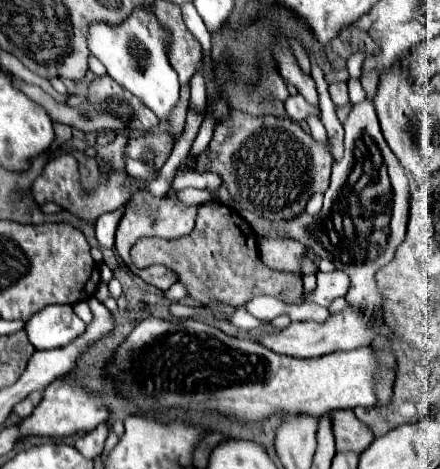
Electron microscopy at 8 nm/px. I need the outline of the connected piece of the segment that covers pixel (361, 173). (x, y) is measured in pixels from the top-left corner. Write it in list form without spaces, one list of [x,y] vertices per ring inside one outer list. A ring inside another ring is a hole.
[[[361,101],[353,105],[349,119],[345,121],[345,155],[339,163],[333,165],[331,185],[325,191],[323,207],[317,215],[299,213],[287,221],[269,221],[263,215],[243,209],[221,185],[215,191],[199,191],[199,189],[183,189],[177,191],[177,197],[187,205],[201,205],[207,201],[221,201],[239,211],[243,219],[255,225],[263,233],[271,235],[287,235],[289,239],[299,241],[309,251],[313,251],[319,259],[329,259],[337,269],[349,273],[351,287],[347,293],[349,303],[357,303],[357,309],[365,309],[365,313],[381,315],[383,313],[383,295],[377,289],[375,273],[387,265],[395,249],[401,245],[407,231],[409,217],[409,179],[405,177],[403,167],[397,157],[385,143],[377,113],[371,101]]]

